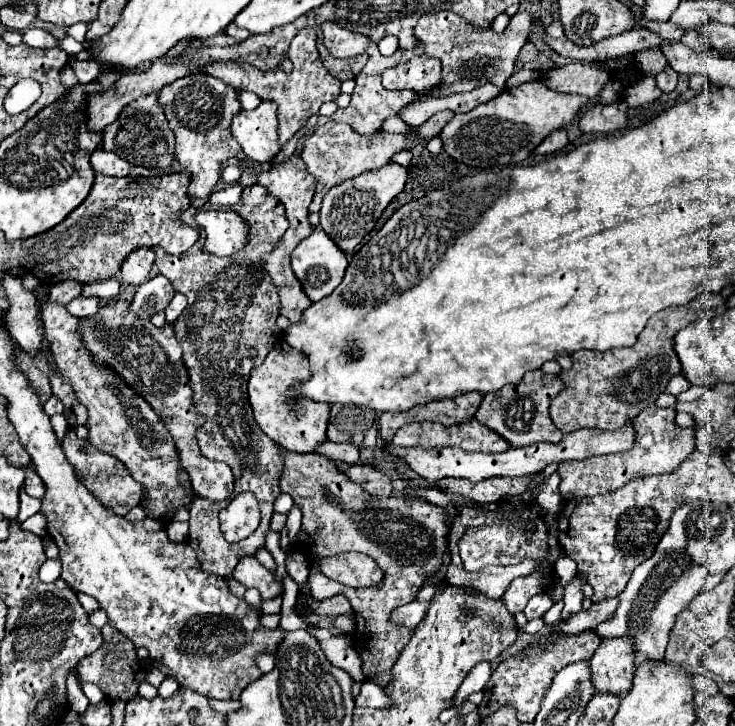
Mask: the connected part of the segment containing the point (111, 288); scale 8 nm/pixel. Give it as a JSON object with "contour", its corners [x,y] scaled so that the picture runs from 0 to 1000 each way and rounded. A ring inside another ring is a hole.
{"contour":[[[152,383],[146,387],[135,387],[113,394],[110,406],[114,409],[132,408],[135,410],[155,410],[163,399],[163,387]]]}

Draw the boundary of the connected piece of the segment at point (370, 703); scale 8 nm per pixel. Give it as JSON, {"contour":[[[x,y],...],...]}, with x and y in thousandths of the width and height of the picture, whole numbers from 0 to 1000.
{"contour":[[[495,938],[493,949],[487,955],[487,960],[482,963],[484,974],[506,974],[506,977],[520,977],[520,974],[531,974],[531,963],[525,963],[525,955],[520,952],[520,946],[509,938]]]}

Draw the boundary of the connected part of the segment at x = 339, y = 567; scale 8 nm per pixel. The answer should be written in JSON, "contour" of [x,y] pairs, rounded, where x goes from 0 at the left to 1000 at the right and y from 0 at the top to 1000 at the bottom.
{"contour":[[[460,762],[444,770],[430,770],[430,764],[419,767],[419,778],[433,773],[433,787],[438,787],[446,798],[468,803],[473,809],[506,809],[514,806],[522,795],[520,784],[495,762]]]}

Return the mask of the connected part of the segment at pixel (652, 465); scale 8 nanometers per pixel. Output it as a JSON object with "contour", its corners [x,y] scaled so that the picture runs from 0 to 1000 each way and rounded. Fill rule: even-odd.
{"contour":[[[882,561],[873,566],[865,580],[865,613],[857,621],[822,627],[814,632],[797,632],[792,638],[762,638],[759,654],[762,654],[762,682],[770,690],[789,687],[789,685],[805,685],[814,679],[827,679],[849,665],[879,657],[879,654],[909,654],[917,652],[925,638],[947,618],[947,599],[944,591],[928,591],[917,583],[920,566],[917,563],[898,563],[898,561]]]}

